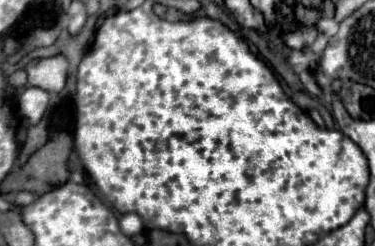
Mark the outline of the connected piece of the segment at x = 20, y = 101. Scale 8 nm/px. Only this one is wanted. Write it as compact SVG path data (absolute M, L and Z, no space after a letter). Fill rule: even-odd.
M25 87L23 93L17 95L17 109L23 119L27 119L31 125L37 125L47 109L49 93L39 87Z

